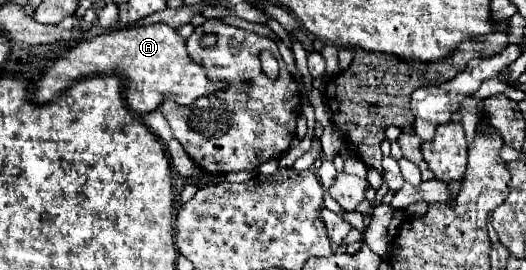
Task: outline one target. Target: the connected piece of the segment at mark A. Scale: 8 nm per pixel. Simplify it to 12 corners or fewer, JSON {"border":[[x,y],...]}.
{"border":[[166,24],[76,44],[32,92],[46,104],[82,78],[124,78],[136,114],[224,86]]}

